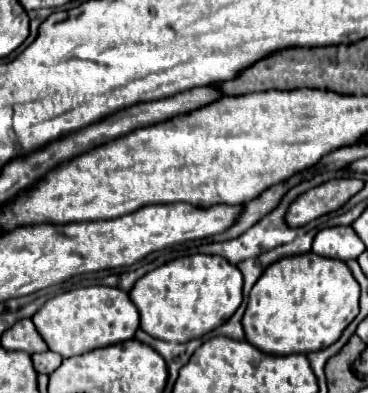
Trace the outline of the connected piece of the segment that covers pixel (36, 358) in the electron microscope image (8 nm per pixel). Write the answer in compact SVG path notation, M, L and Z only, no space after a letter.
M44 351L44 353L34 353L32 355L32 365L34 365L36 373L50 375L54 369L58 369L60 363L62 363L62 357L54 351Z

